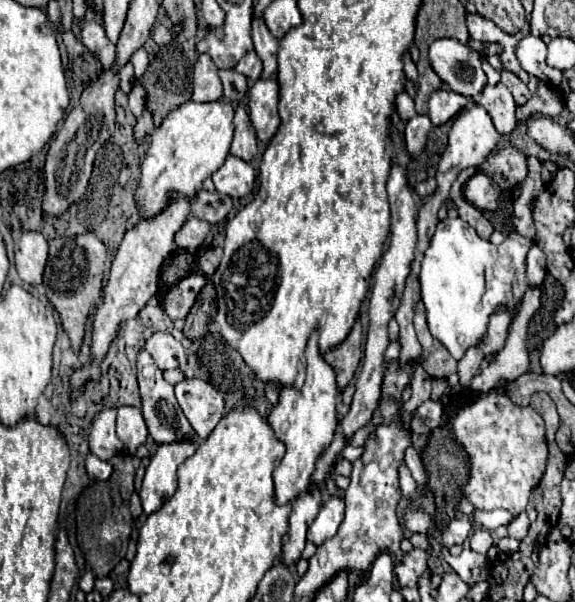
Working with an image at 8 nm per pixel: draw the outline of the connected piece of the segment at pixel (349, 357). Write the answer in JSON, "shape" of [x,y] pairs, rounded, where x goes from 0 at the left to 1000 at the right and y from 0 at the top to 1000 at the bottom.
{"shape":[[[621,533],[617,543],[610,547],[607,560],[590,576],[583,576],[562,590],[562,596],[579,610],[583,623],[586,623],[590,650],[597,650],[607,640],[607,633],[617,626],[617,616],[631,593],[628,566],[631,566],[631,550],[628,550],[628,537]]]}

